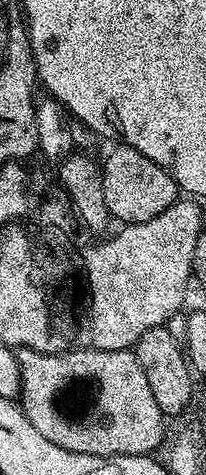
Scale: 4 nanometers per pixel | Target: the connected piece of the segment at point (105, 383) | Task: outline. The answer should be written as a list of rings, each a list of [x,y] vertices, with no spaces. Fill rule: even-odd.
[[[30,348],[16,349],[21,371],[21,394],[19,403],[25,417],[55,446],[79,454],[96,456],[148,456],[156,453],[165,436],[167,418],[155,403],[151,385],[139,358],[133,350],[97,350],[74,348],[72,352],[40,352]]]

